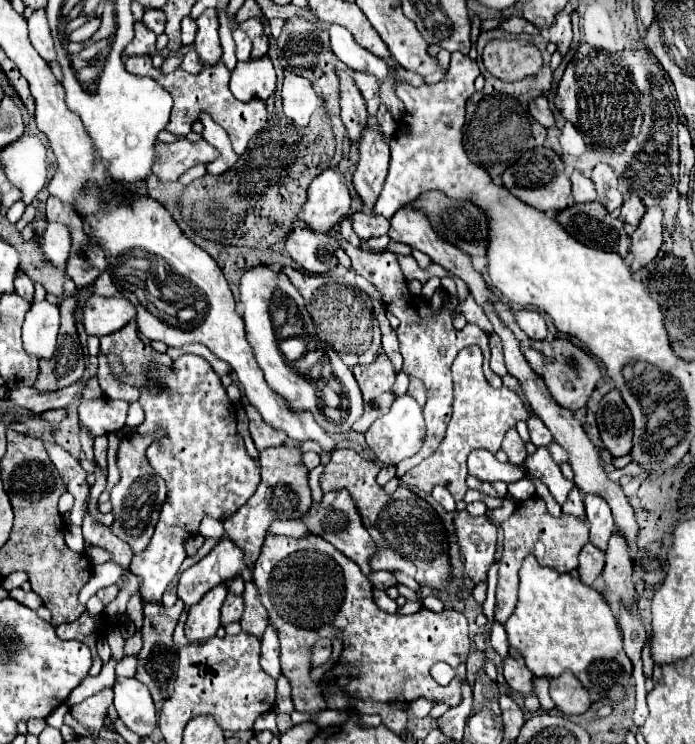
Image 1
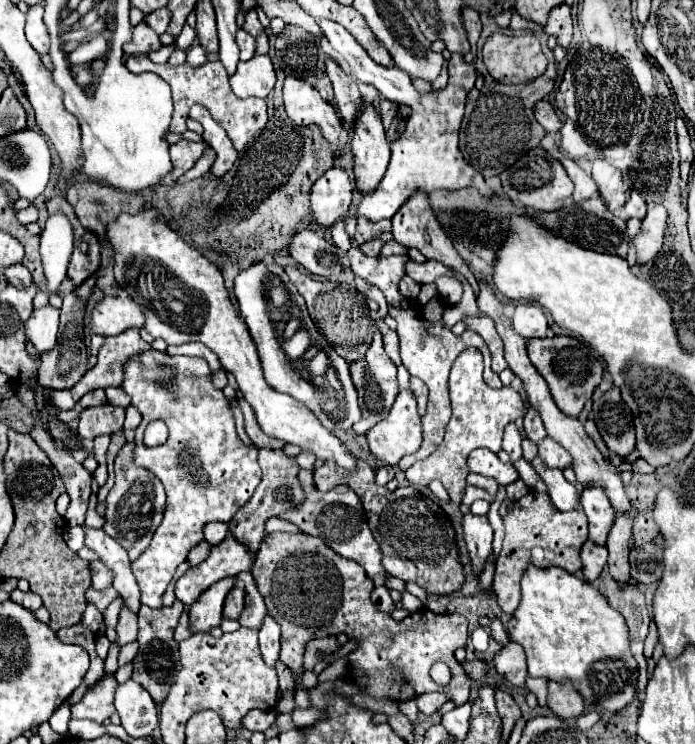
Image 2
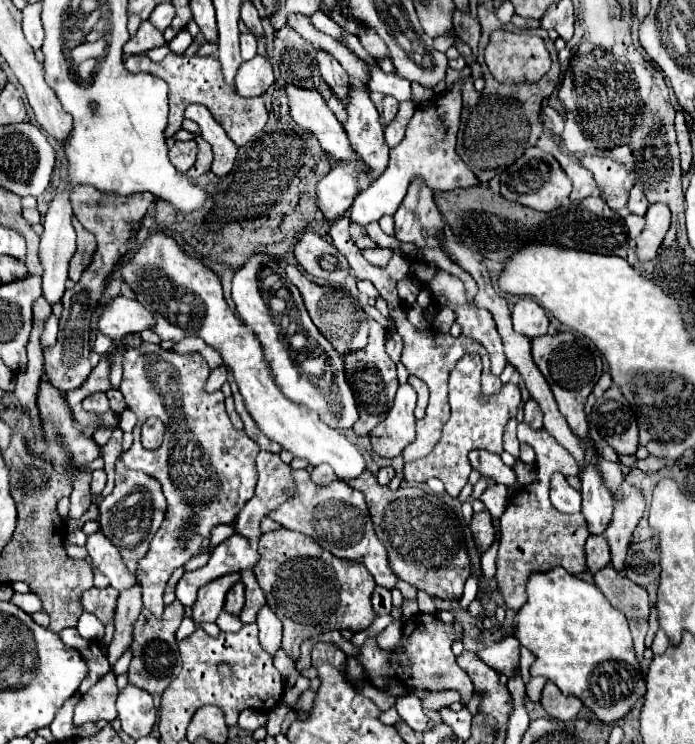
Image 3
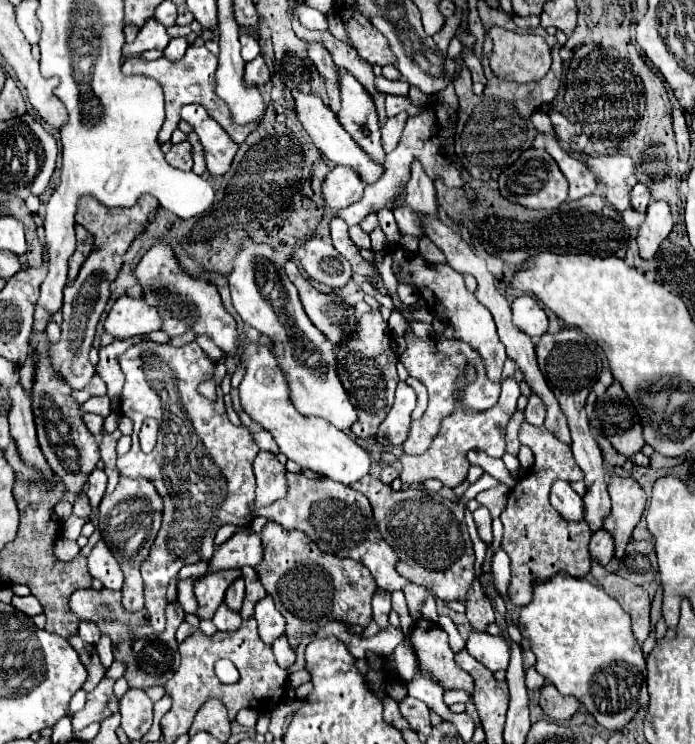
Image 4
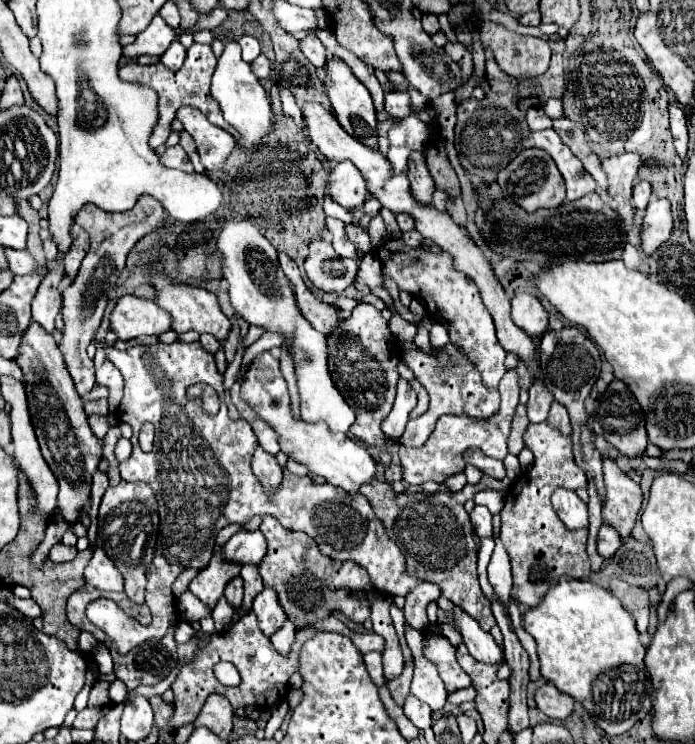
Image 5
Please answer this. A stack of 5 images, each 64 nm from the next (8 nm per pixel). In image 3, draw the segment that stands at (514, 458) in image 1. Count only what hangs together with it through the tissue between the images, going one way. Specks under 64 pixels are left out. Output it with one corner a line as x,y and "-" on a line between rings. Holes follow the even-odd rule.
512,418
512,420
506,424
506,430
504,430
504,450
506,450
506,452
510,452
514,458
518,458
516,426
518,426
518,420
516,420
516,418

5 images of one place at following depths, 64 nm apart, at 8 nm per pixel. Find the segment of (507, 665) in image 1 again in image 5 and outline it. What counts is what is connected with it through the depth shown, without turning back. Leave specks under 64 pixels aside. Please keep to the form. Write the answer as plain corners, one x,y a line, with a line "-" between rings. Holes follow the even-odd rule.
452,608
452,614
454,614
454,622
464,638
464,644
468,648
468,652
480,660
480,662
502,662
502,650
500,646
494,642
494,638
490,636
490,632
482,630
480,624
468,616
464,610
460,608

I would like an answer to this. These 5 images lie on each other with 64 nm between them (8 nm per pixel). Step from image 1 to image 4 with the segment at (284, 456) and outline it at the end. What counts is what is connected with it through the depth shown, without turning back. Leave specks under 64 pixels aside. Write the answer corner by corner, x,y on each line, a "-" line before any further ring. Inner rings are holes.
258,452
254,460
254,474
258,482
256,504
272,504
286,494
286,468
272,452

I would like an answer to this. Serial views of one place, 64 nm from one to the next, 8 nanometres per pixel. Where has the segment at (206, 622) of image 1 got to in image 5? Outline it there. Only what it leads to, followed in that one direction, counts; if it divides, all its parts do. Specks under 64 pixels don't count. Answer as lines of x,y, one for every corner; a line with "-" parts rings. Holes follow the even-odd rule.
218,548
210,560
210,564
198,572
198,576
190,582
188,590
198,596
204,604
208,604
210,608
216,606
218,598
222,596
224,592
224,586
240,574
240,568
242,564
238,562
230,562
230,560
224,560
222,556
222,548

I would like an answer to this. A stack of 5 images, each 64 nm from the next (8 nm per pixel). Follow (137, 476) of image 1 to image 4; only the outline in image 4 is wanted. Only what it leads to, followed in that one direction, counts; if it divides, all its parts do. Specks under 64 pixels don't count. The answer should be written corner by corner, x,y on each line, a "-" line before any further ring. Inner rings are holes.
122,476
116,490
106,494
100,502
98,530
124,572
122,604
130,612
144,608
144,582
140,576
140,566
144,558
150,554
150,548
160,530
160,522
162,522
162,500
156,494
156,488
150,480

